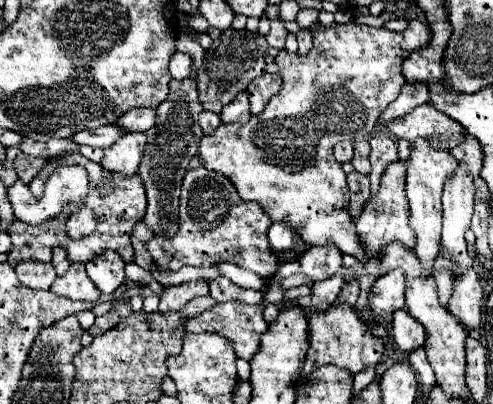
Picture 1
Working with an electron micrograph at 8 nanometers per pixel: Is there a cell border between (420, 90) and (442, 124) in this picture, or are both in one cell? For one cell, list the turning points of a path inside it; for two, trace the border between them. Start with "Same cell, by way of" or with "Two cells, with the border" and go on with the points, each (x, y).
Two cells, with the border (384, 127), (393, 120), (410, 114), (417, 106), (428, 103)

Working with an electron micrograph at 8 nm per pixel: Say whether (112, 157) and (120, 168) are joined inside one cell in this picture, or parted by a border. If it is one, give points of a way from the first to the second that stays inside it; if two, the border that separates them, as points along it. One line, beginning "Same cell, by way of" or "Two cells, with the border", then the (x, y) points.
Same cell, by way of (118, 163)

